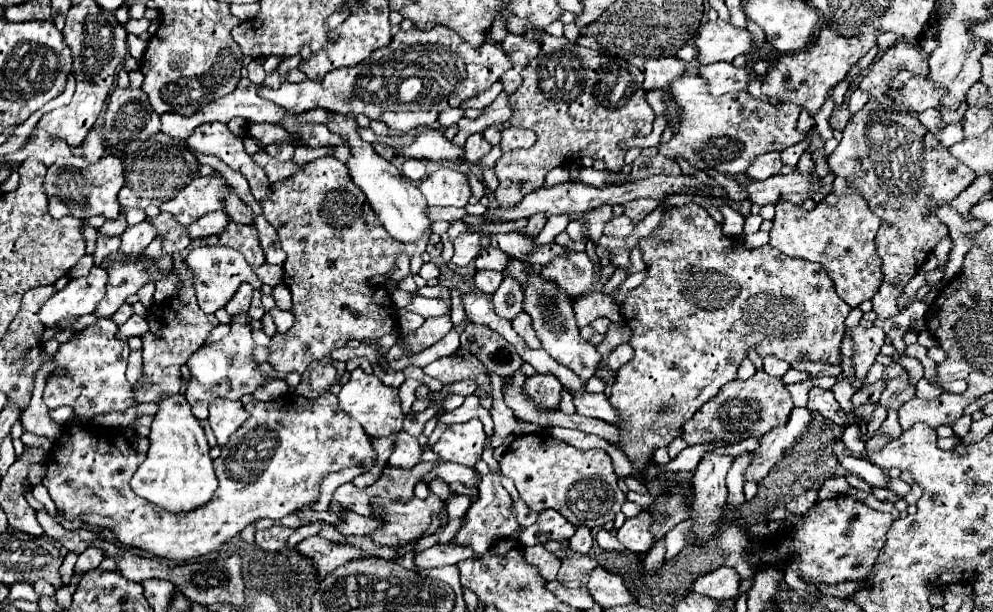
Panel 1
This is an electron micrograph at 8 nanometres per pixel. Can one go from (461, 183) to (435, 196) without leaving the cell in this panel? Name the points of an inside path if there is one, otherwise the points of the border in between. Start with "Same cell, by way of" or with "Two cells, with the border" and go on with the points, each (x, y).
Same cell, by way of (448, 190)

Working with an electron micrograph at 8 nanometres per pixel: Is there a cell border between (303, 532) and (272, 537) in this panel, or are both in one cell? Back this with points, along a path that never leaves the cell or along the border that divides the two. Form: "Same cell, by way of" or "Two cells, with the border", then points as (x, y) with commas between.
Two cells, with the border (288, 547), (289, 537), (293, 534), (294, 530)

